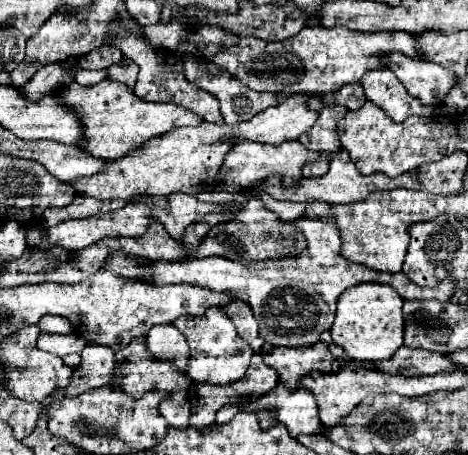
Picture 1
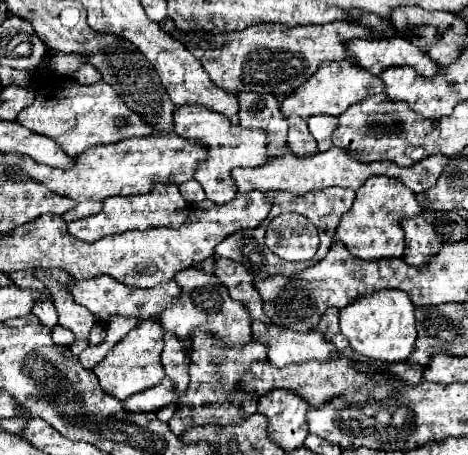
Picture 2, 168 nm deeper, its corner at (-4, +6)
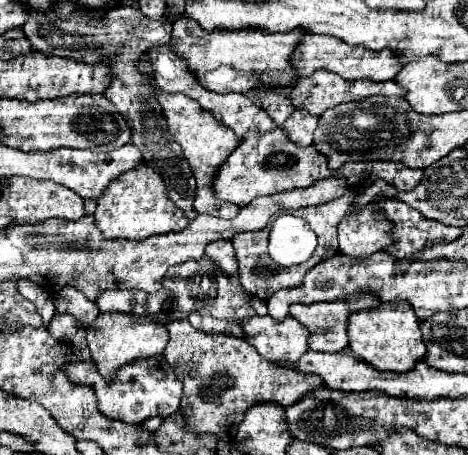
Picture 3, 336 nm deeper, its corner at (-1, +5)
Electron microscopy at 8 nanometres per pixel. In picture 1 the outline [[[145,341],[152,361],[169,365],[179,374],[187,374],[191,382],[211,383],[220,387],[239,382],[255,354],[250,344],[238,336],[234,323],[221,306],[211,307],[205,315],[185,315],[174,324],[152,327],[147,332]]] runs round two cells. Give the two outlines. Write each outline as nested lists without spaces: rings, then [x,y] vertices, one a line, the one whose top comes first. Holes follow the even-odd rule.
[[[221,306],[211,307],[205,315],[201,316],[181,316],[174,322],[174,326],[188,340],[191,361],[185,374],[191,382],[211,383],[211,385],[225,387],[239,382],[244,377],[255,353],[250,344],[238,336],[234,323]]]
[[[160,324],[150,328],[145,336],[148,355],[152,361],[169,365],[185,374],[191,361],[188,340],[174,324]]]

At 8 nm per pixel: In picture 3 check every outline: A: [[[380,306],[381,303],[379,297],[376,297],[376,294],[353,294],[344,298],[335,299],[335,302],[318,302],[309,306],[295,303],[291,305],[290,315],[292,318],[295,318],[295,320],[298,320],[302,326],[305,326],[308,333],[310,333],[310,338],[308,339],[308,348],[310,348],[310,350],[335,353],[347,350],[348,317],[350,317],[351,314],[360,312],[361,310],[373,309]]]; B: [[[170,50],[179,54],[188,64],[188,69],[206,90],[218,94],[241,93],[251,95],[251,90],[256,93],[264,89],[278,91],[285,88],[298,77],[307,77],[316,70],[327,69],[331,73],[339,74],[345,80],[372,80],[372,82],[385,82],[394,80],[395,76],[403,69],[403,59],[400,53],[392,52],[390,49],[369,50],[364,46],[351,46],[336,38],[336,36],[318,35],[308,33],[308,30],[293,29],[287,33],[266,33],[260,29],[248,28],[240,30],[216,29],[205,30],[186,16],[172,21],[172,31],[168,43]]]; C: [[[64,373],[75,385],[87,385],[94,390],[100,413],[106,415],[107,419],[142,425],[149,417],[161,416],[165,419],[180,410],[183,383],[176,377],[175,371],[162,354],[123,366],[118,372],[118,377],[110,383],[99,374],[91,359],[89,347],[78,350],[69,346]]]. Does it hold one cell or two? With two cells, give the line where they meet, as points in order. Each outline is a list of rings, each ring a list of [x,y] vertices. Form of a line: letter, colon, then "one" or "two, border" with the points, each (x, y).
A: one
B: two, border (308, 33), (298, 43), (293, 54), (292, 63), (298, 76)
C: one

